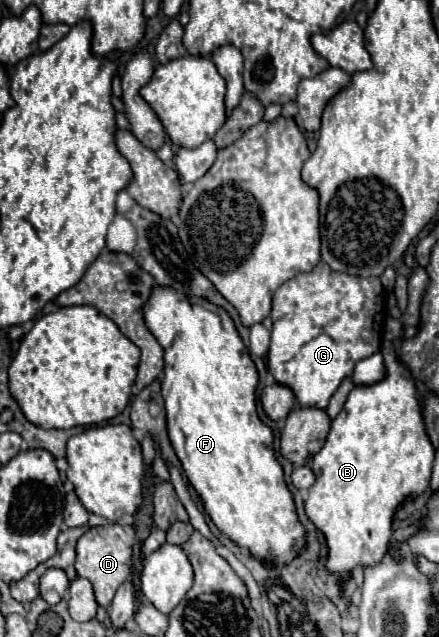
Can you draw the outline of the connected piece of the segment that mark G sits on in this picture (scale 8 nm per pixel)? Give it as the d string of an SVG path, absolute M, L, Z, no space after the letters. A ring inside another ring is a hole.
M319 262L311 272L303 272L287 280L275 292L267 366L279 384L285 384L295 392L301 406L327 408L329 398L341 380L353 374L355 364L381 348L381 334L377 324L383 322L383 294L385 290L381 278L351 278L351 274L335 274L335 270L331 270L325 262Z

